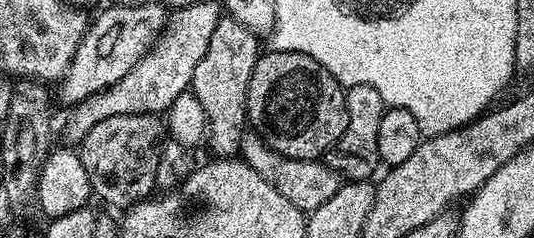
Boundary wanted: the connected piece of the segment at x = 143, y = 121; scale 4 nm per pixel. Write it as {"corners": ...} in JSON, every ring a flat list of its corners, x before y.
{"corners":[[123,114,110,116,110,120,98,120,78,143,78,153,82,164,86,164,93,195,121,208,127,207,130,200,149,197,157,189,158,162,165,138,165,123,151,114]]}

